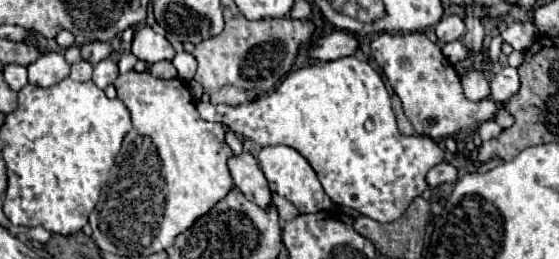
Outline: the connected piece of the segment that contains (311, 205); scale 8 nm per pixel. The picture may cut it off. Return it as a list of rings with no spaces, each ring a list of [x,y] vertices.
[[[287,145],[263,147],[259,153],[259,167],[265,173],[271,191],[275,191],[281,197],[285,197],[287,201],[291,201],[301,213],[319,213],[319,211],[333,207],[331,199],[325,195],[319,179],[317,179],[317,173],[307,163],[307,159],[303,155],[299,155],[295,149],[291,149]]]

